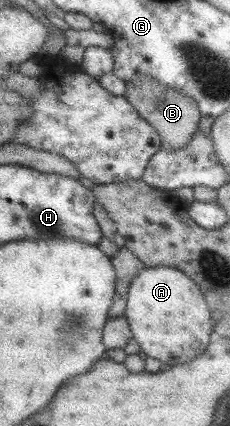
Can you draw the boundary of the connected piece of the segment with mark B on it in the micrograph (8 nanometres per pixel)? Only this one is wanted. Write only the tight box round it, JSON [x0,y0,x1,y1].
[124,76,203,149]

